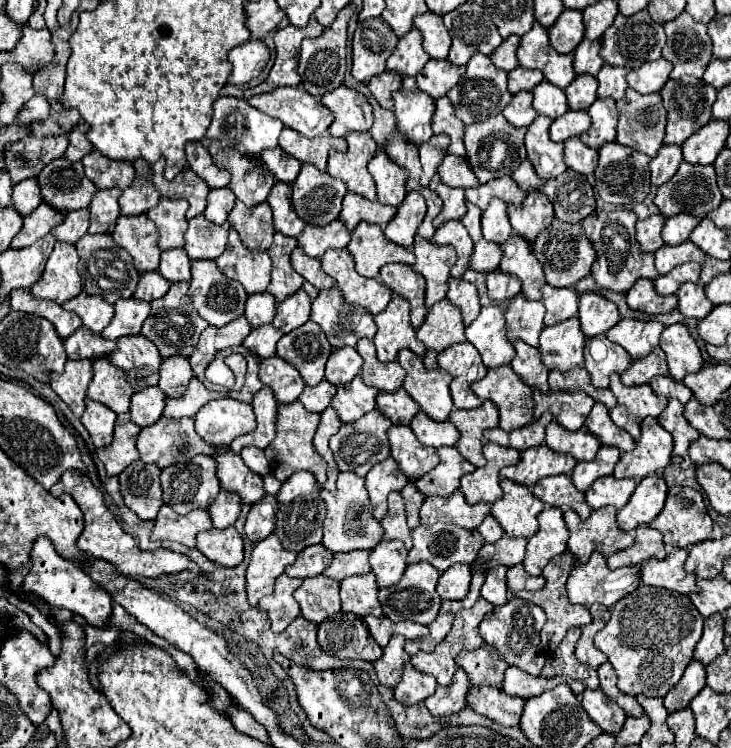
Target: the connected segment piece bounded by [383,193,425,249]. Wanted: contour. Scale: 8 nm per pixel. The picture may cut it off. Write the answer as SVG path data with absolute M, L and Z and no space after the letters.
M407 193L403 203L397 207L397 215L387 223L383 233L391 243L411 249L413 237L417 233L417 227L423 221L423 217L425 217L423 197L419 193Z

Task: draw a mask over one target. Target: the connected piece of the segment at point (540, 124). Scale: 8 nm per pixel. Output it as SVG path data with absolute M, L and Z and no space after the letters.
M539 115L529 127L525 135L525 147L527 147L527 159L531 161L535 173L549 181L557 175L567 171L567 165L563 161L563 143L553 143L549 139L549 125L553 121L549 117Z

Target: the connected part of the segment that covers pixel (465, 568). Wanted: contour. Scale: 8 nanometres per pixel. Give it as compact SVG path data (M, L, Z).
M455 565L453 569L447 569L439 577L437 593L441 599L465 599L471 585L471 569L469 565Z

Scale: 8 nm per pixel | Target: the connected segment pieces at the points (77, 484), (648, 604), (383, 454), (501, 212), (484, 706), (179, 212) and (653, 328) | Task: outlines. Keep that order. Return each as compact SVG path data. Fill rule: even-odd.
M67 469L61 479L51 487L51 493L69 493L75 503L79 505L79 509L83 511L85 517L85 527L83 533L77 539L77 549L83 551L89 557L97 557L97 559L105 559L109 563L115 565L119 575L143 575L143 577L159 577L163 573L179 573L183 569L191 569L193 573L199 573L199 569L195 569L195 563L189 561L185 555L173 553L169 549L157 549L157 551L141 551L135 543L135 539L125 533L119 523L115 521L115 517L109 513L105 501L103 501L103 493L97 491L91 483L91 479L75 469Z
M641 585L615 603L609 623L595 635L593 643L607 655L613 667L617 661L615 673L623 693L633 697L665 697L667 691L679 683L685 667L693 661L693 649L701 639L701 633L703 617L687 595ZM661 617L663 621L659 621Z
M371 411L357 419L355 423L341 425L341 429L331 437L331 451L341 471L353 471L359 477L365 477L373 465L385 461L389 457L389 441L385 437L385 431L391 427L387 419L379 411Z
M499 199L491 201L491 205L483 211L481 227L483 227L483 237L487 241L499 243L499 245L503 241L507 241L507 237L513 231L511 225L509 225L509 219L507 219L507 205Z
M471 687L467 693L467 705L479 715L489 717L503 727L513 727L519 725L525 701L517 697L507 697L507 693L503 693L501 689Z
M159 199L159 205L147 213L147 217L157 225L157 247L161 251L183 247L187 229L187 201L185 199Z
M623 319L605 337L621 345L631 355L631 359L637 361L647 357L651 349L659 345L659 335L663 329L665 325L659 321L653 321L651 325L645 319Z

